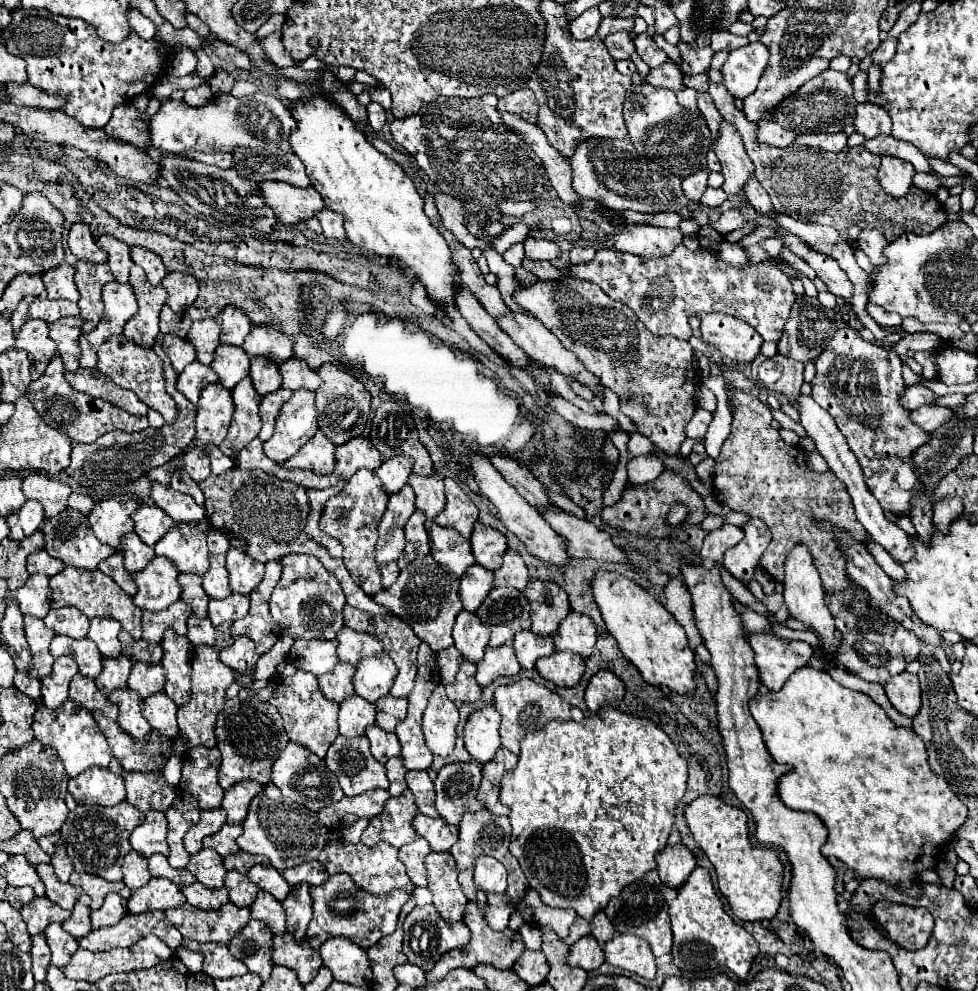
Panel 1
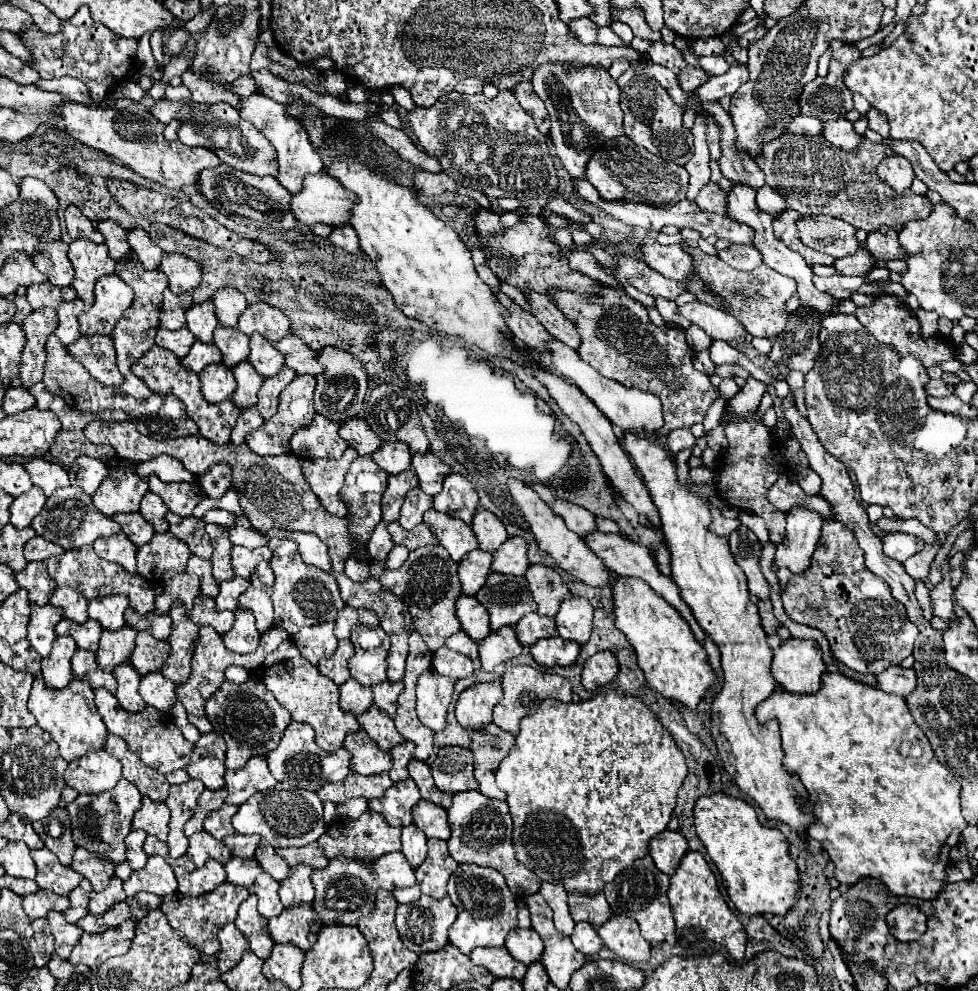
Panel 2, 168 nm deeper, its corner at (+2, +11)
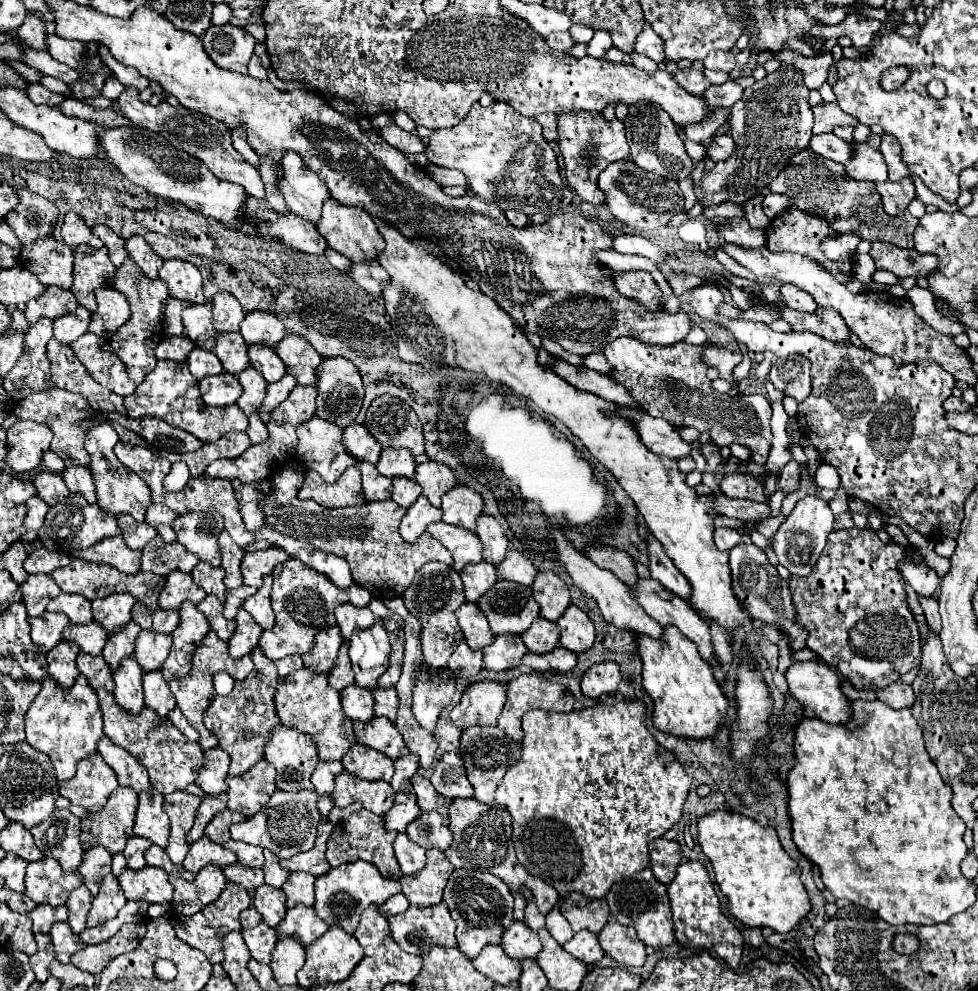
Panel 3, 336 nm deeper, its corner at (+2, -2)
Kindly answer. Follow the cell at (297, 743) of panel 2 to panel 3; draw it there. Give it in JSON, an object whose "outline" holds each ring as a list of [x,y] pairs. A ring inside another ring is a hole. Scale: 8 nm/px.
{"outline":[[[280,725],[266,745],[266,761],[276,769],[276,787],[282,791],[314,789],[310,777],[318,765],[316,747],[310,735]]]}

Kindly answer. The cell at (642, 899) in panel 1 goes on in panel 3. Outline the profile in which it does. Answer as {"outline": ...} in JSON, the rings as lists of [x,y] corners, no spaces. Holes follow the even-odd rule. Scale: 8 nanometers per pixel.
{"outline":[[[650,869],[634,873],[632,877],[620,881],[620,883],[614,883],[614,887],[606,895],[606,901],[612,911],[612,917],[620,925],[634,927],[638,933],[638,939],[644,945],[662,949],[662,947],[668,947],[670,943],[674,943],[674,923],[672,923],[672,911],[668,905],[666,885],[656,881],[656,877],[652,875]]]}

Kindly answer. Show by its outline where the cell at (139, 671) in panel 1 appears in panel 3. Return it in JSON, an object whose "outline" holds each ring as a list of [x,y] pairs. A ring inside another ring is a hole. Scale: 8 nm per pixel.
{"outline":[[[140,631],[136,639],[136,651],[134,657],[142,671],[158,671],[162,663],[168,657],[168,651],[172,647],[172,637],[170,635],[158,635],[154,631]]]}

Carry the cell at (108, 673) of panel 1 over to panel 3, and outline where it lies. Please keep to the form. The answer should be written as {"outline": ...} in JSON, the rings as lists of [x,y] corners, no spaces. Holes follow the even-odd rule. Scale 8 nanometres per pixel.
{"outline":[[[130,621],[124,631],[108,637],[108,641],[102,649],[102,657],[110,665],[112,671],[116,671],[120,667],[124,657],[134,653],[134,641],[136,641],[138,633],[140,633],[140,627],[134,621]]]}

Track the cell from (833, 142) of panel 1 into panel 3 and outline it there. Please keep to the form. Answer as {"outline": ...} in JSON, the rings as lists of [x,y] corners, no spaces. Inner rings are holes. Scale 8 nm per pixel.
{"outline":[[[852,141],[852,147],[852,157],[844,165],[846,173],[858,181],[886,181],[888,171],[882,153],[866,143]]]}

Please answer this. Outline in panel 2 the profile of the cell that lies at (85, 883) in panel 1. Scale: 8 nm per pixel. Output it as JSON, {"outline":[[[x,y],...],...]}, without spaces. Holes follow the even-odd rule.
{"outline":[[[76,848],[74,860],[70,866],[76,872],[80,872],[84,878],[88,878],[96,892],[104,890],[108,886],[110,878],[114,876],[114,862],[102,860],[102,858],[98,858],[98,854],[88,852],[84,848]]]}

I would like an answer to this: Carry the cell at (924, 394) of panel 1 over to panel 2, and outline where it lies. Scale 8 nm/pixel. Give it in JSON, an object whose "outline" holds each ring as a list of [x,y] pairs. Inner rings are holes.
{"outline":[[[930,380],[926,386],[928,396],[950,396],[954,394],[954,386],[946,384],[944,380]]]}

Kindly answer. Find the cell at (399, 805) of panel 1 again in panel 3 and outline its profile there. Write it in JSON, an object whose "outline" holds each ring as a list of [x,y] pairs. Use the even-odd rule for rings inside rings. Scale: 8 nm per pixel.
{"outline":[[[396,793],[392,809],[384,815],[386,831],[406,833],[406,825],[412,823],[420,815],[420,807],[416,805],[416,795],[410,793]]]}

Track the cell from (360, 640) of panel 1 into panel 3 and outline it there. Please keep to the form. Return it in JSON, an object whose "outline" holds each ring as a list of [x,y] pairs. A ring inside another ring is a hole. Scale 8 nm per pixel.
{"outline":[[[344,603],[344,605],[338,605],[336,607],[336,619],[338,619],[338,627],[342,631],[342,637],[348,641],[350,635],[356,629],[372,627],[376,615],[368,607],[362,607],[360,609],[360,607],[354,607],[350,603]]]}

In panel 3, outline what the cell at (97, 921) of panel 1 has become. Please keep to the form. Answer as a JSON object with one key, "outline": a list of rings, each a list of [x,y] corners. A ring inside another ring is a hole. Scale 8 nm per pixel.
{"outline":[[[110,873],[106,875],[106,879],[100,885],[100,893],[94,897],[92,901],[92,909],[88,913],[88,927],[96,927],[106,923],[108,919],[112,919],[120,907],[126,903],[126,897],[120,889],[118,879]]]}

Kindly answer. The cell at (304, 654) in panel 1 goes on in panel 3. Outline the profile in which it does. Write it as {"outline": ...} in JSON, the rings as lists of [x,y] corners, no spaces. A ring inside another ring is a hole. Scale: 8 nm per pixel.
{"outline":[[[330,627],[330,629],[320,631],[314,637],[314,647],[306,655],[302,655],[304,667],[314,673],[328,675],[334,667],[334,659],[338,655],[338,649],[342,643],[344,643],[344,639],[342,639],[338,627]]]}

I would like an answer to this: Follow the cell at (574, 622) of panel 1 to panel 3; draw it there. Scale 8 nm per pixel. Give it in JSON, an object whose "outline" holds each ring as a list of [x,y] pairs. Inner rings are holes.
{"outline":[[[570,605],[566,613],[556,621],[560,627],[560,643],[572,653],[580,655],[594,645],[594,625],[590,617],[576,605]]]}

